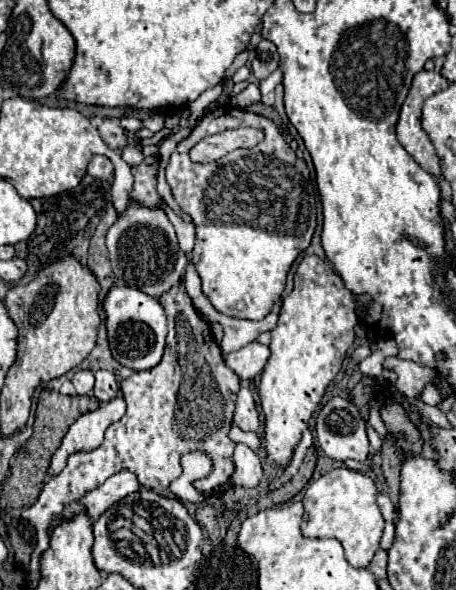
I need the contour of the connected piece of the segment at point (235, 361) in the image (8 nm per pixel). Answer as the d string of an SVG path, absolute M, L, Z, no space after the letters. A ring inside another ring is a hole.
M250 342L244 348L226 354L224 360L226 360L226 366L234 370L240 380L252 380L262 372L268 356L270 356L268 346L260 342Z

